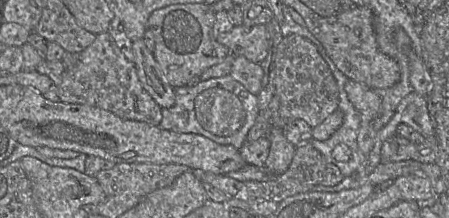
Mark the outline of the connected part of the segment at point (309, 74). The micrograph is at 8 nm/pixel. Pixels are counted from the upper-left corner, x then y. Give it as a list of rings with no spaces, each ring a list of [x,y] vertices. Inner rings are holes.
[[[297,34],[283,37],[274,54],[274,69],[275,93],[280,103],[279,117],[285,127],[294,119],[302,119],[314,128],[338,109],[337,81],[317,47],[308,39]]]

